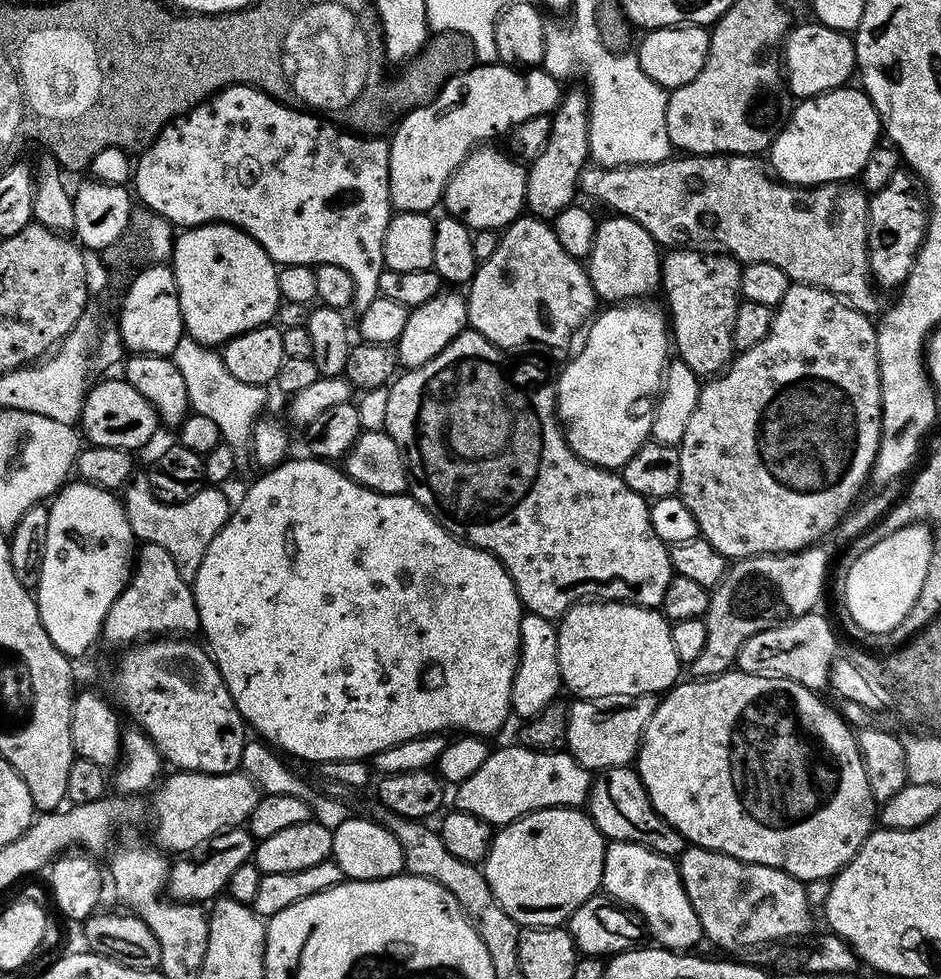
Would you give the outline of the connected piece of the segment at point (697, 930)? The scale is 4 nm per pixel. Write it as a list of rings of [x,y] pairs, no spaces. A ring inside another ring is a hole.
[[[613,840],[604,849],[604,883],[603,891],[618,904],[641,917],[649,937],[653,936],[655,943],[662,948],[673,950],[692,950],[696,943],[704,940],[702,922],[698,922],[698,914],[694,914],[694,906],[690,906],[690,898],[684,889],[680,877],[679,863],[673,857],[663,856],[638,842]]]

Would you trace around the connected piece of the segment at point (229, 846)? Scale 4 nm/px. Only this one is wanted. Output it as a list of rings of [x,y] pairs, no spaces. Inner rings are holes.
[[[247,827],[226,828],[214,834],[214,838],[206,838],[206,842],[198,842],[188,852],[181,852],[171,861],[168,869],[166,892],[177,902],[212,902],[227,889],[230,877],[238,866],[249,863],[254,856],[254,841]]]

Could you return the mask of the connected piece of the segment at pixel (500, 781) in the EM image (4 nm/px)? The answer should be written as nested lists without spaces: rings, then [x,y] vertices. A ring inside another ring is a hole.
[[[513,746],[513,748],[500,748],[489,751],[488,757],[466,778],[466,782],[455,785],[455,807],[466,814],[474,814],[493,826],[503,826],[543,808],[580,808],[587,801],[588,791],[592,789],[593,773],[582,767],[566,750],[554,752],[535,752],[529,748]]]

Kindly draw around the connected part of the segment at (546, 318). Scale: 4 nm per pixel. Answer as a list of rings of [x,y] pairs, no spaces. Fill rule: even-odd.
[[[531,214],[517,216],[500,232],[498,250],[494,250],[490,258],[479,261],[476,273],[467,285],[466,299],[471,331],[482,334],[491,344],[505,350],[528,348],[531,344],[540,348],[564,348],[571,342],[572,335],[593,319],[598,305],[587,267],[562,250],[547,219]]]

